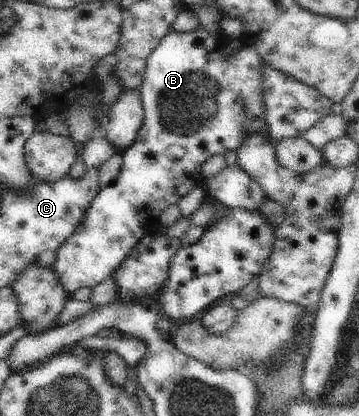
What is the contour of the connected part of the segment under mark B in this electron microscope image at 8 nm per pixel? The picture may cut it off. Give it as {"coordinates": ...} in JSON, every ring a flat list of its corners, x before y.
{"coordinates":[[201,26,192,32,169,32,160,41,160,44,152,51,152,54,148,57,147,67,144,73,144,80,140,87,141,99,144,109,144,122,140,132,138,133,136,142,124,153,123,163,118,178,115,182,107,187,101,189,101,191,94,197,94,200,87,208,83,221,77,226,74,233,70,235,69,239,63,242,63,245,57,250,57,259,53,266,53,271,59,278,59,283,64,287,64,290,68,295,73,294,80,288,88,287,93,289,100,283,107,283,111,276,118,270,118,267,123,265,123,262,128,258,128,255,133,251,133,248,146,236,154,236,154,231,158,229,158,223,160,222,160,216,171,205,177,205,180,199,183,199,186,195,190,194,196,187,206,183,203,177,202,171,204,163,215,154,224,154,228,150,237,151,239,144,245,136,250,132,258,132,262,134,269,142,273,142,268,135,266,135,266,121,263,119,265,115,265,108,262,102,262,83,264,77,261,75,263,67,263,60,260,55,252,47,242,47,235,54,225,58,223,55,224,44,228,43,227,38,223,38,223,34,211,35,208,34]]}

